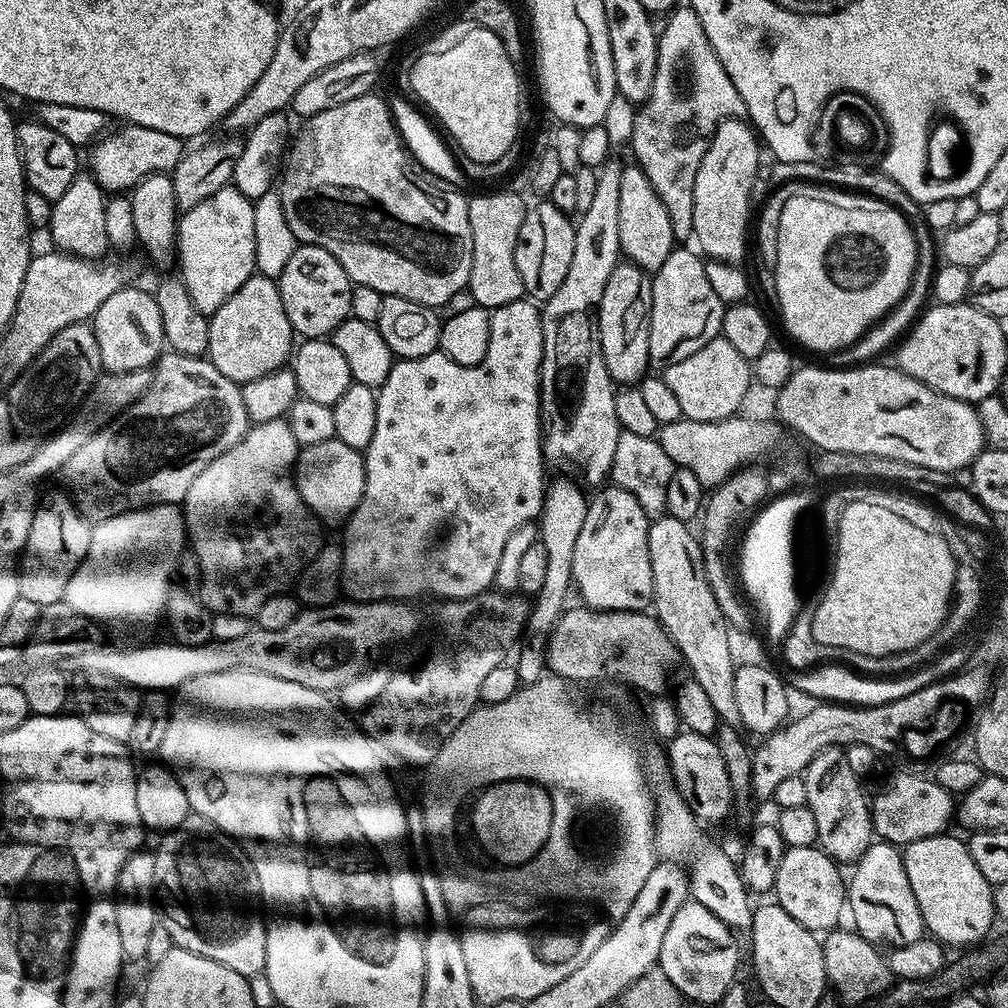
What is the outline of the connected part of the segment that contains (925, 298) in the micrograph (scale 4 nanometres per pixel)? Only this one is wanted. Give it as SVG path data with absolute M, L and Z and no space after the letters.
M858 164L824 167L828 168L824 168L820 172L820 180L822 183L845 184L848 188L861 188L862 191L869 192L872 196L877 196L877 198L880 199L877 201L883 202L885 205L893 208L899 208L905 216L911 218L912 237L916 243L916 269L912 275L908 293L905 294L875 326L870 328L865 336L859 336L849 348L842 348L838 352L831 353L831 367L855 368L880 358L880 355L882 355L892 343L893 347L893 345L911 329L912 325L916 323L918 317L923 313L930 300L932 278L938 267L938 244L934 239L932 227L930 227L926 222L926 218L921 214L921 205L909 198L902 190L902 186L898 186L898 182L891 180L882 170L873 170L871 167Z

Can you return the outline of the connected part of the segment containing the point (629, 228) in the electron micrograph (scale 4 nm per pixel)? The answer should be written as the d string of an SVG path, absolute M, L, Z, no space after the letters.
M638 166L625 167L622 174L622 199L618 201L618 242L623 259L636 264L646 274L654 274L670 258L678 233L672 229L666 206Z

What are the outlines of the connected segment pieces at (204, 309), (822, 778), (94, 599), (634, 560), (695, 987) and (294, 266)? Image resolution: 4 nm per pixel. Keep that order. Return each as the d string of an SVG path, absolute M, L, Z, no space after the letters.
M229 186L210 194L210 198L198 202L198 206L179 217L176 229L178 275L203 316L212 317L218 306L256 272L255 209L251 199L235 186Z
M841 747L823 748L803 772L807 808L816 818L817 843L833 861L850 866L874 842L871 805L865 798L861 779L848 764Z
M153 504L137 512L123 512L111 520L92 524L90 550L70 578L66 586L64 603L74 606L78 614L86 614L91 620L108 624L133 624L140 628L152 624L165 615L168 607L168 593L173 587L172 571L180 551L186 548L186 529L183 511L175 504Z
M604 486L599 489L600 492L594 495L588 501L588 509L586 510L586 522L582 522L582 534L578 534L578 542L574 545L574 562L572 563L572 583L575 591L580 591L579 598L587 607L594 608L598 611L641 611L647 609L653 603L652 595L652 576L651 576L651 560L650 550L647 549L647 532L650 520L646 516L642 505L638 502L638 498L630 491L615 486Z
M699 902L683 904L670 922L666 930L666 938L662 938L662 954L658 970L666 974L670 982L674 982L674 986L685 1001L693 1000L696 1004L719 1005L728 988L738 980L736 971L740 968L740 948L736 945L736 936L737 933L729 928L726 922L722 922L722 918L710 914L706 906L702 906Z
M300 244L290 254L290 262L286 262L286 270L278 277L282 306L286 310L286 318L290 318L293 333L300 338L328 338L332 331L343 320L352 315L350 310L350 294L353 290L351 278L342 270L338 258L322 246Z

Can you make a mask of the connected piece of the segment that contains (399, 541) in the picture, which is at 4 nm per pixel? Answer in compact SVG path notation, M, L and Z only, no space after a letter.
M531 299L515 300L501 308L491 309L490 346L486 358L478 366L458 366L444 352L439 350L422 358L397 359L392 365L386 382L376 393L378 419L374 421L374 438L370 446L363 449L366 482L362 498L343 525L344 575L343 583L353 592L357 601L393 600L408 602L411 596L440 596L445 600L466 600L489 591L495 582L495 570L501 561L502 550L510 534L524 523L539 517L544 505L546 491L546 465L544 463L544 441L540 435L540 367L544 353L544 331L542 312Z

